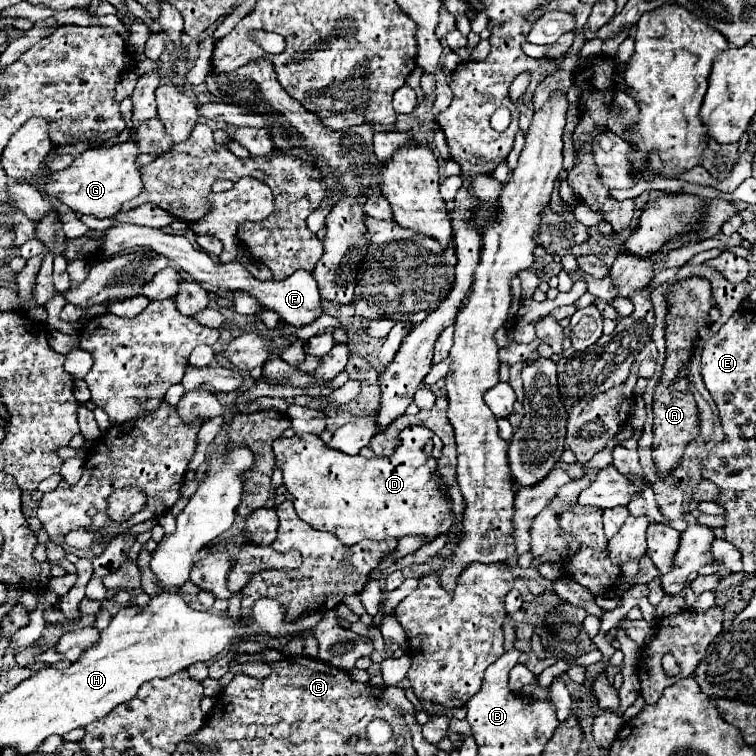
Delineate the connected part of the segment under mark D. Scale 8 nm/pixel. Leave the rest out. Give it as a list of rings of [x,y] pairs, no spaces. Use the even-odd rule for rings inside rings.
[[[412,425],[412,427],[406,427],[400,435],[398,435],[398,447],[394,449],[394,453],[390,457],[372,457],[372,459],[366,459],[362,455],[346,455],[338,449],[332,449],[328,447],[318,435],[294,435],[294,437],[278,437],[272,445],[274,449],[274,455],[276,455],[276,465],[278,469],[282,471],[282,477],[284,477],[284,487],[288,489],[288,493],[294,497],[294,509],[298,513],[298,517],[306,523],[310,523],[310,527],[318,529],[318,531],[328,531],[332,535],[336,535],[340,541],[344,541],[344,545],[356,545],[358,541],[362,539],[388,539],[388,537],[394,537],[394,539],[400,539],[404,535],[426,535],[428,539],[434,539],[438,537],[440,533],[446,533],[452,525],[452,517],[448,515],[450,513],[450,505],[448,505],[448,499],[446,495],[440,491],[440,483],[438,479],[432,475],[434,469],[436,469],[436,459],[432,455],[426,455],[424,453],[424,441],[430,441],[434,437],[434,433],[428,429],[428,427],[422,427],[422,425]]]

